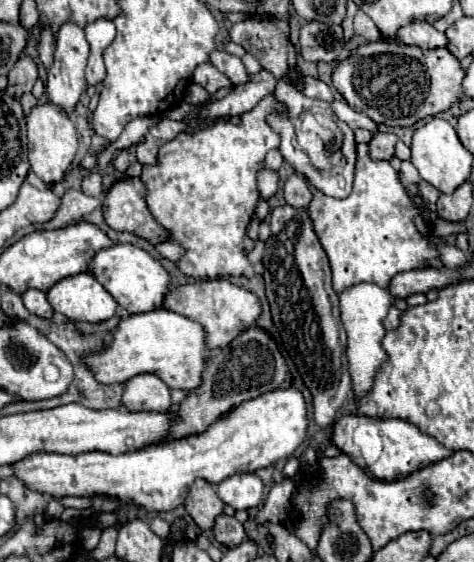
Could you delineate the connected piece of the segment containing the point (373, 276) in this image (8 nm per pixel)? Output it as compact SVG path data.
M356 144L354 186L346 198L326 196L312 182L306 180L306 184L312 192L308 214L314 232L328 254L332 286L336 292L360 282L374 282L380 288L388 288L392 276L426 268L428 260L438 258L440 244L456 244L456 234L446 238L432 234L432 228L420 214L420 208L402 186L398 170L394 170L388 160L372 160L368 154L368 144Z

